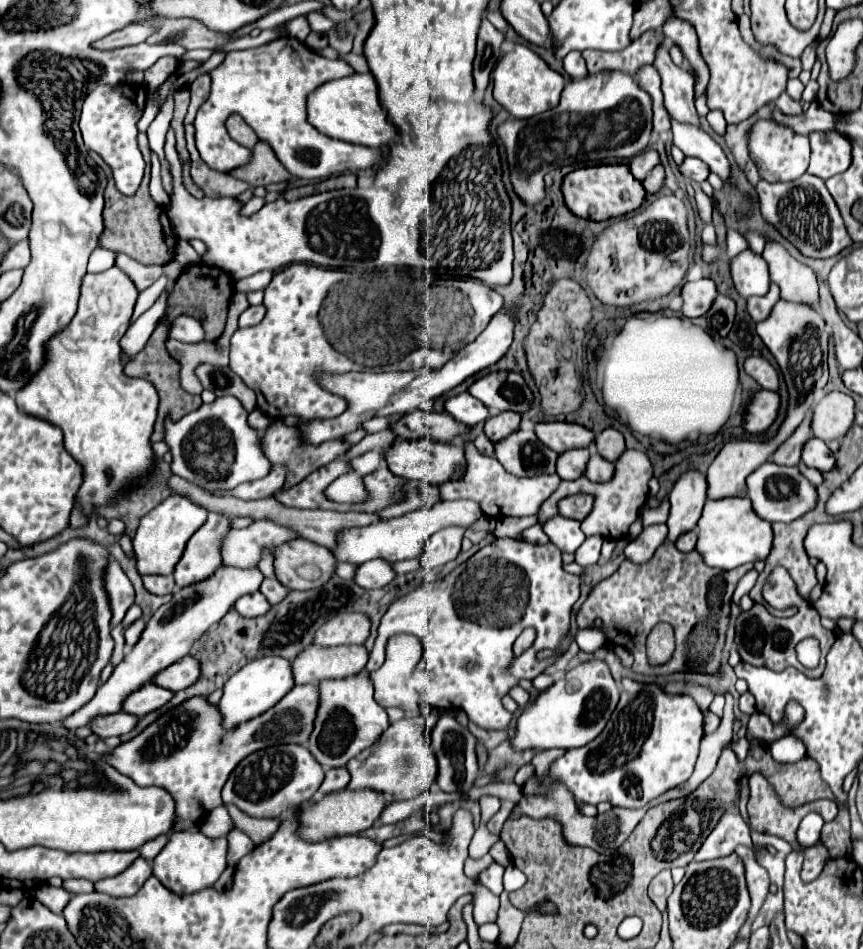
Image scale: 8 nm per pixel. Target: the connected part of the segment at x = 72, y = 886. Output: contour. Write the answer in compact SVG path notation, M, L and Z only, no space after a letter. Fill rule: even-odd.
M69 878L69 880L63 880L63 888L69 894L83 894L83 892L93 892L93 882L87 882L81 878Z

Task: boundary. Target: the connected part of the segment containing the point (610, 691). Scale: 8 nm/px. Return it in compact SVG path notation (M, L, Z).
M589 660L567 670L551 688L529 704L517 720L517 732L513 746L517 750L547 750L547 748L581 748L591 742L605 728L611 712L619 702L619 686L613 680L609 668L601 660Z

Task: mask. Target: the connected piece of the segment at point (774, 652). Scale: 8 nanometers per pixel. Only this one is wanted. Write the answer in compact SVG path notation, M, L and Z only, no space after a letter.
M799 600L799 612L791 618L775 618L771 616L765 606L761 604L753 604L753 608L749 612L741 612L739 618L737 618L737 624L735 624L735 644L737 644L737 650L741 654L741 660L747 662L747 664L753 664L753 666L765 666L765 668L771 668L775 672L783 672L787 666L793 666L797 668L799 672L803 672L805 676L809 678L819 678L823 674L823 668L825 668L825 660L821 660L821 664L813 670L809 668L803 668L795 656L795 646L799 644L799 640L803 638L809 638L809 636L815 636L819 642L821 642L821 652L823 656L829 652L829 648L833 646L835 642L835 634L825 630L819 622L819 614L813 606L809 604L803 604L803 600Z

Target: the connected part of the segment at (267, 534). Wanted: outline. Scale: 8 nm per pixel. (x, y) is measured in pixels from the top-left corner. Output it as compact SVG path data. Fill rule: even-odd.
M263 518L243 530L231 530L223 542L223 558L227 566L247 568L247 570L257 568L265 548L275 556L275 550L281 544L297 538L301 536L293 528Z

